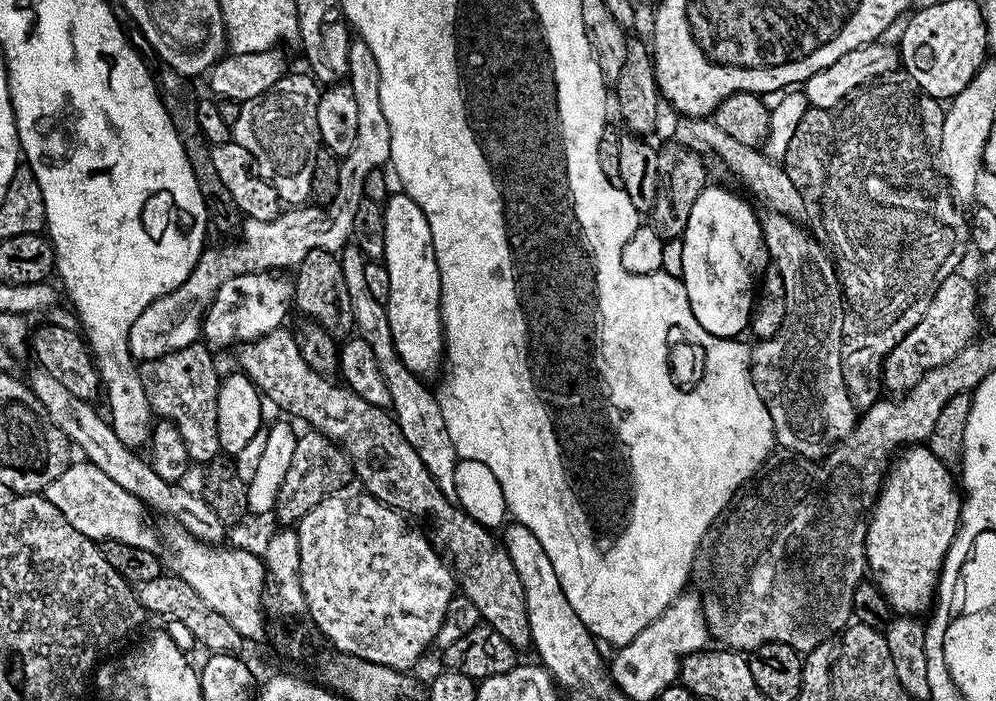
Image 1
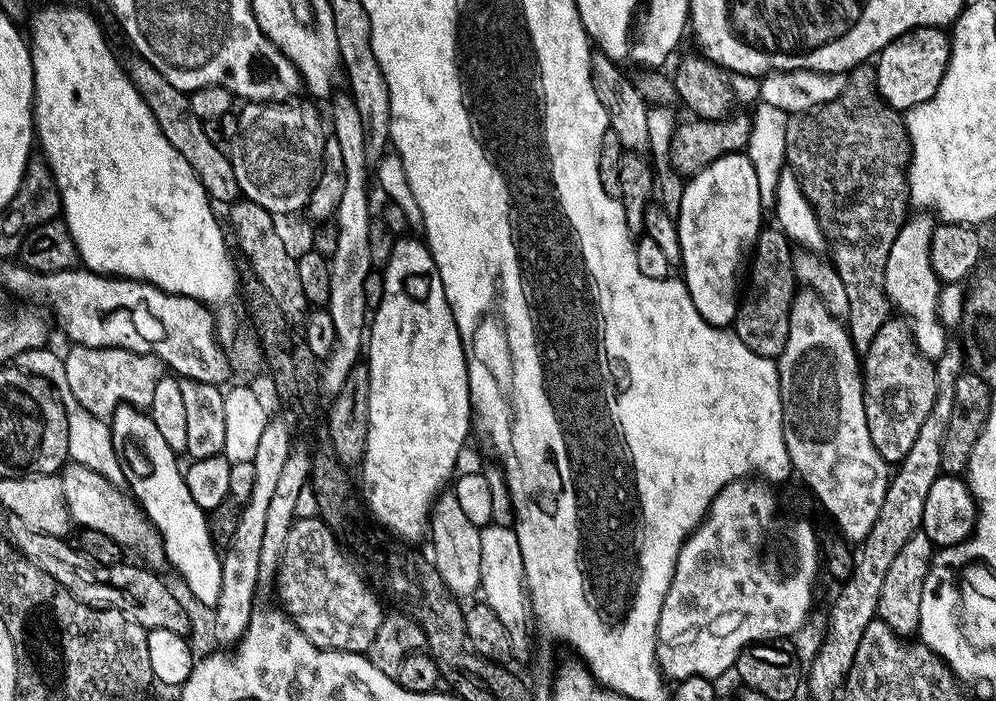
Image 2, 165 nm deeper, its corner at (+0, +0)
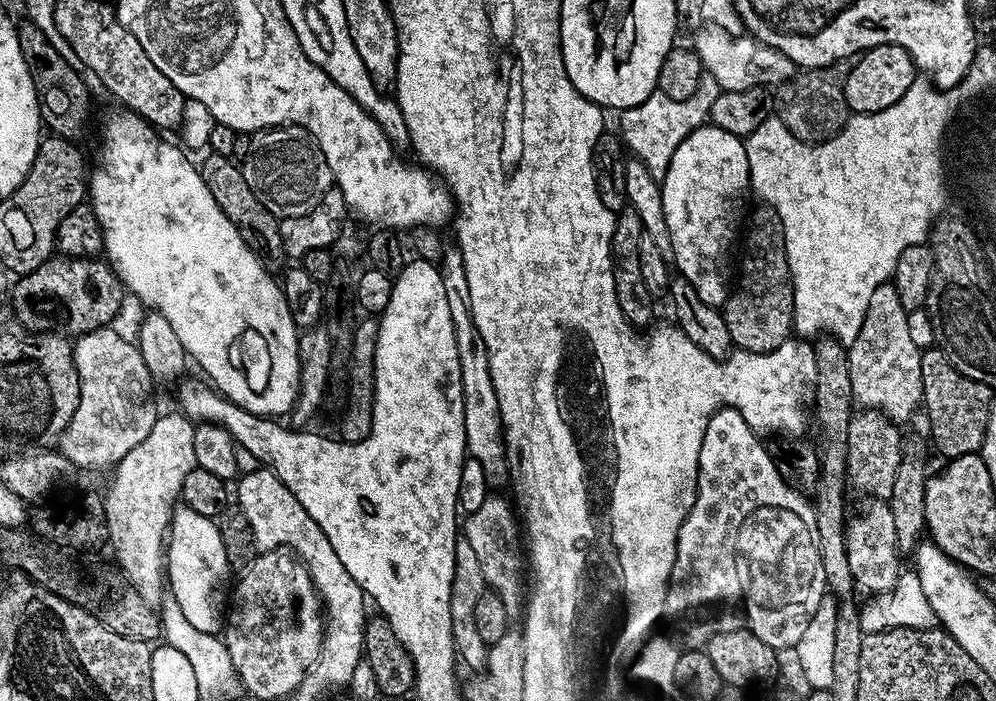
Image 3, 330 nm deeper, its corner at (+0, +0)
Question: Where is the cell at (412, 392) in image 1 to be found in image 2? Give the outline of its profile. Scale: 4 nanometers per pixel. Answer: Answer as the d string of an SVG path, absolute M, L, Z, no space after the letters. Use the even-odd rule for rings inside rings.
M444 490L432 503L430 517L430 540L432 536L432 552L430 559L436 564L443 582L457 598L472 596L481 591L481 539L480 528L470 518L466 518L462 506L458 502L455 491Z

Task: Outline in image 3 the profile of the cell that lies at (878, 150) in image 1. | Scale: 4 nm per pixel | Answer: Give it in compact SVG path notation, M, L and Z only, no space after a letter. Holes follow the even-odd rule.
M835 60L825 68L810 68L797 71L792 79L779 85L774 92L774 112L780 117L786 130L799 140L819 142L829 140L848 120L850 109L846 102L844 83L850 74L853 61Z

